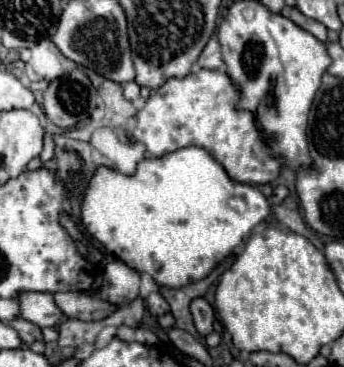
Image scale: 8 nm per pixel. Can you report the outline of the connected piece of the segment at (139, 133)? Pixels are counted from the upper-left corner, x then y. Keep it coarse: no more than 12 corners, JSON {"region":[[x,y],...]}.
{"region":[[227,73],[169,79],[135,115],[149,157],[209,151],[237,183],[279,175]]}

